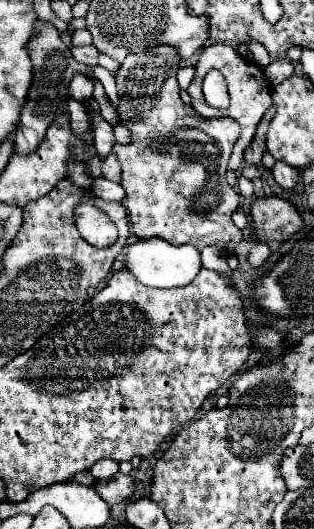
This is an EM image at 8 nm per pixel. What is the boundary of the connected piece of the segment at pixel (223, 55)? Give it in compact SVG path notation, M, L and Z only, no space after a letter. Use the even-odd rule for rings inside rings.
M225 43L207 45L207 47L203 47L201 57L199 57L199 61L197 61L197 65L195 65L195 77L193 77L193 81L191 81L189 89L187 89L187 93L189 93L191 99L193 99L193 101L191 101L193 109L195 109L197 113L201 113L203 117L223 117L223 115L227 115L227 117L239 121L239 125L241 125L243 131L241 131L241 137L239 137L239 141L237 141L237 147L233 147L233 153L231 153L231 159L229 159L229 169L237 171L239 165L243 163L243 153L245 153L245 149L249 147L249 143L251 143L253 137L255 137L255 129L257 129L261 117L263 117L265 111L271 107L269 83L265 81L263 69L261 69L259 65L255 65L253 61L243 59L231 45L225 45ZM213 67L217 67L217 69L223 73L225 81L227 81L227 91L229 91L229 97L231 97L231 105L229 105L227 111L219 111L219 109L213 109L211 105L207 105L207 103L205 103L205 97L203 97L203 91L201 91L203 77L205 77L207 71L213 69Z

